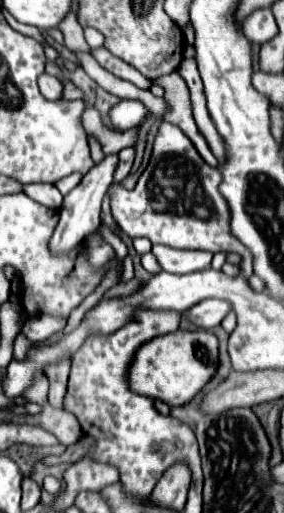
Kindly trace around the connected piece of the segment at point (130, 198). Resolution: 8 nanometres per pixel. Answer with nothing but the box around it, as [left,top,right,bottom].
[107,121,253,279]

